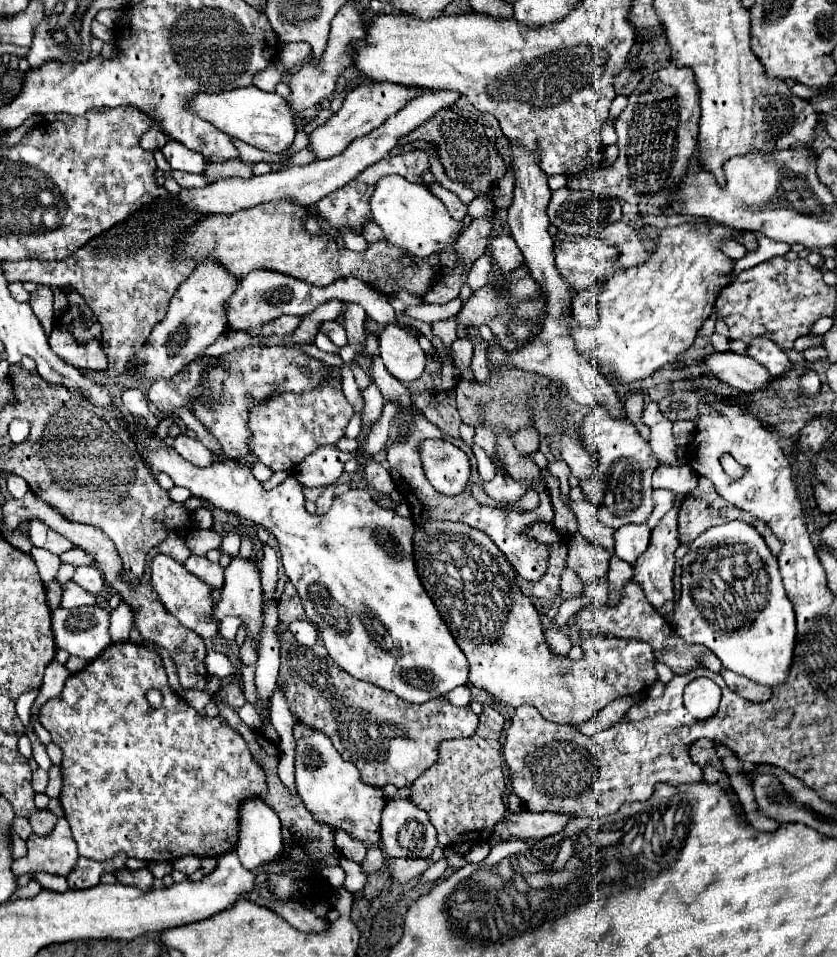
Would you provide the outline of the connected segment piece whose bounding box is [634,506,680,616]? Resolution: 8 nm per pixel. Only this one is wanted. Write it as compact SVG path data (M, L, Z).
M674 506L670 512L666 512L666 516L658 522L658 526L652 530L652 538L650 538L650 546L646 548L646 552L638 558L638 562L634 564L634 580L640 582L640 586L644 588L650 604L662 612L662 616L670 616L670 612L674 610L674 594L672 594L672 574L674 574L674 552L680 546L678 542L678 506Z

